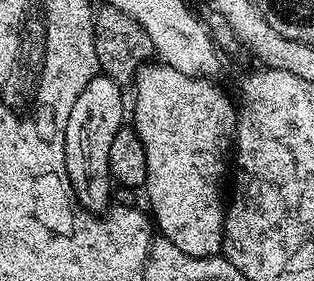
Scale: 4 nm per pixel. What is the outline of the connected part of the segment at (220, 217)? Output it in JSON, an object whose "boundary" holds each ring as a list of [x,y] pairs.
{"boundary":[[[149,61],[141,67],[140,72],[136,74],[134,88],[136,87],[136,120],[134,126],[138,133],[142,145],[146,149],[146,181],[143,190],[148,191],[148,203],[152,206],[150,210],[151,218],[158,228],[159,234],[163,238],[170,240],[178,249],[184,253],[190,253],[192,257],[216,257],[221,254],[224,246],[224,213],[226,210],[226,195],[220,192],[220,186],[224,183],[224,174],[230,171],[230,156],[234,151],[234,140],[238,130],[238,107],[232,104],[232,99],[223,91],[222,88],[208,77],[199,75],[187,75],[178,73],[178,69],[168,67],[159,61]]]}

